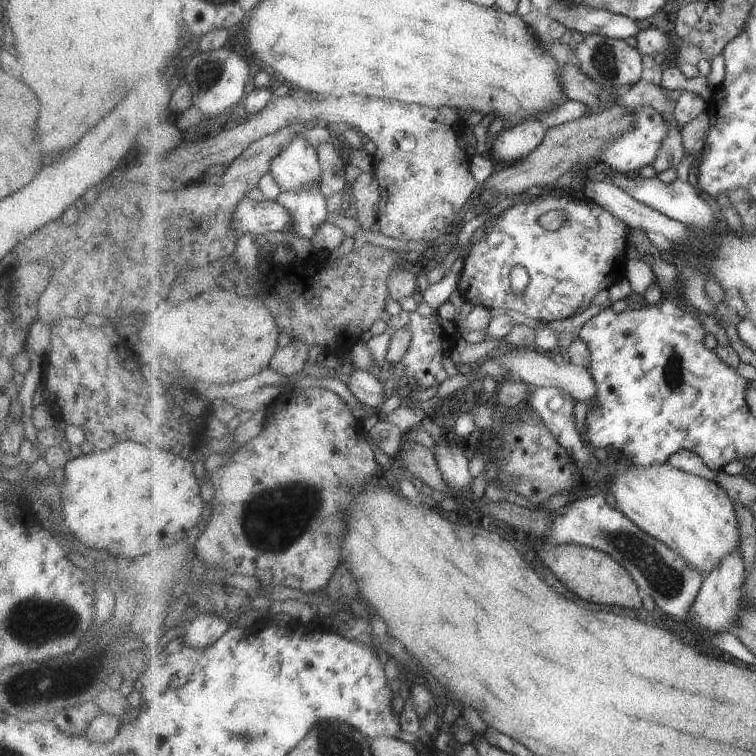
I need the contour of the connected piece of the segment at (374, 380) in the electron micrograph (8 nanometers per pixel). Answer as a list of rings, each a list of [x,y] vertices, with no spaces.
[[[355,368],[348,380],[347,385],[350,391],[370,409],[388,399],[385,395],[384,383],[371,370]]]

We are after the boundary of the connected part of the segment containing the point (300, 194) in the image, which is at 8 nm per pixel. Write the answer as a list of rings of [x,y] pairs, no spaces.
[[[318,183],[308,185],[301,191],[283,191],[276,201],[286,205],[296,216],[297,225],[295,230],[291,230],[293,234],[312,240],[328,220],[328,195],[327,189]]]

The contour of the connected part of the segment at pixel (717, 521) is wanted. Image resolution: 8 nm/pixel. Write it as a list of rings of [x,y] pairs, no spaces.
[[[629,462],[628,470],[616,471],[613,477],[608,487],[615,494],[620,510],[637,522],[637,525],[647,533],[677,550],[698,570],[701,570],[706,578],[725,561],[724,559],[742,546],[740,518],[738,518],[736,506],[732,505],[729,491],[718,482],[680,470],[670,463],[642,466]]]

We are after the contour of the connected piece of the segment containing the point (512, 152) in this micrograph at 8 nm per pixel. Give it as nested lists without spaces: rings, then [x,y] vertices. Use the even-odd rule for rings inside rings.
[[[538,119],[526,120],[502,131],[494,141],[490,154],[496,158],[500,167],[523,161],[545,141],[549,129]]]

